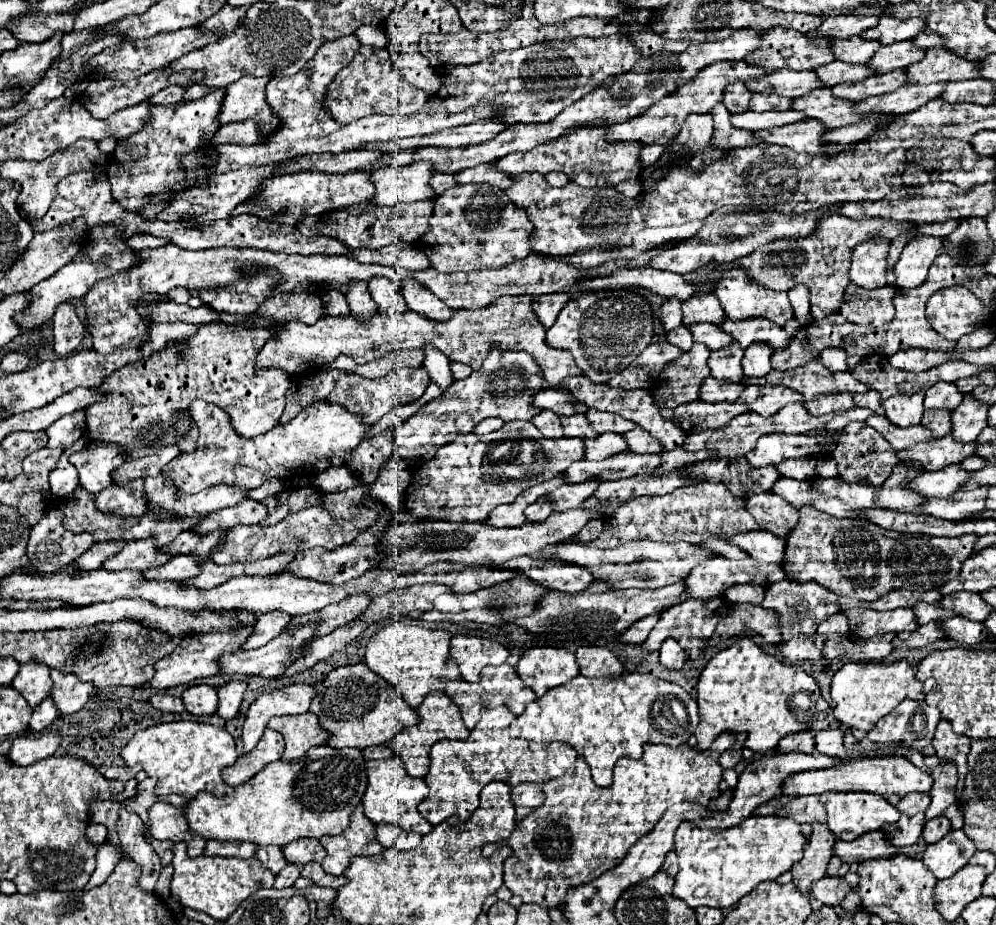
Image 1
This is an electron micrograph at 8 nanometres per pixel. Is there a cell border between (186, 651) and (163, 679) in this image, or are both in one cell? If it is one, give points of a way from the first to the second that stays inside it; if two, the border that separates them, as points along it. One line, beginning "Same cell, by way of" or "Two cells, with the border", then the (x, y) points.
Same cell, by way of (178, 667)

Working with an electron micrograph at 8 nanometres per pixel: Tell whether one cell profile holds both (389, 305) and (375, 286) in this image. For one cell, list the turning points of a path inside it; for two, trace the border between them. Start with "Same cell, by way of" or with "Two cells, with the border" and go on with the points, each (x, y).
Same cell, by way of (381, 297)

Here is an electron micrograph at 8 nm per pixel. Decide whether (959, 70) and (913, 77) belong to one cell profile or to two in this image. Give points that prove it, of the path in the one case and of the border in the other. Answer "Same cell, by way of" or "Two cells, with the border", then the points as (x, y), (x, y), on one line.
Same cell, by way of (937, 75)

